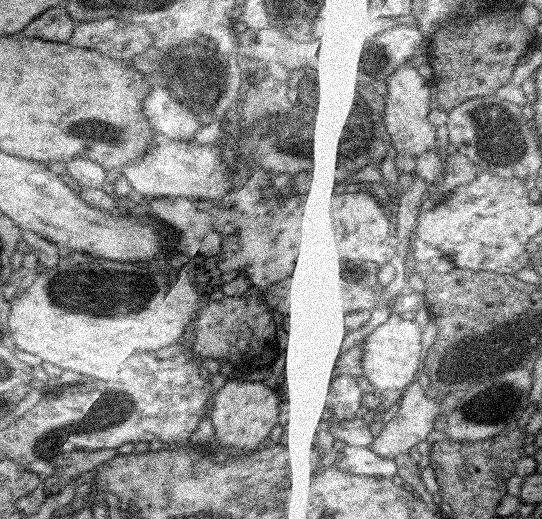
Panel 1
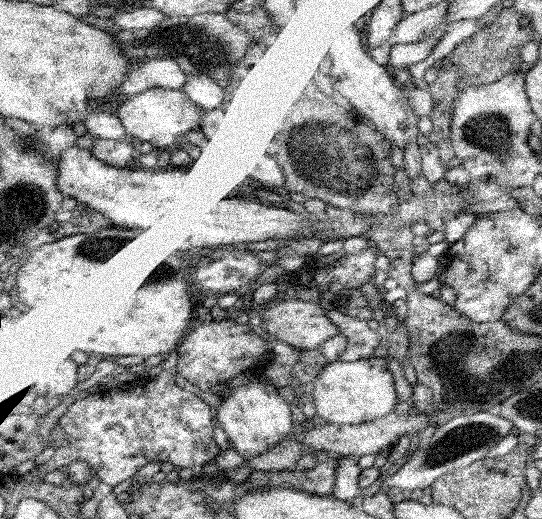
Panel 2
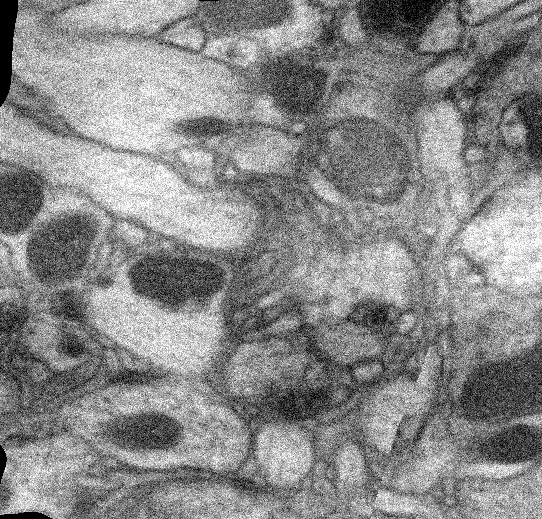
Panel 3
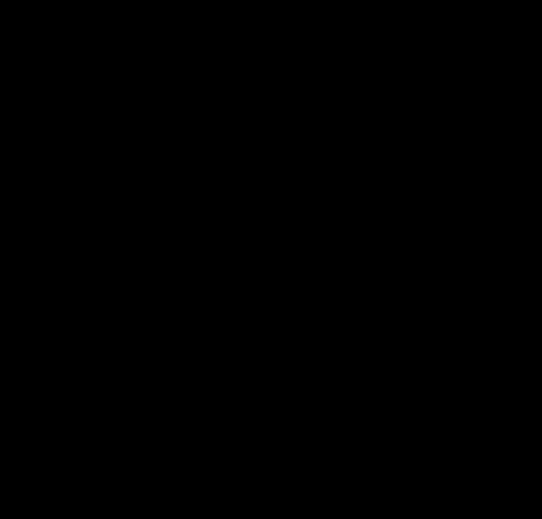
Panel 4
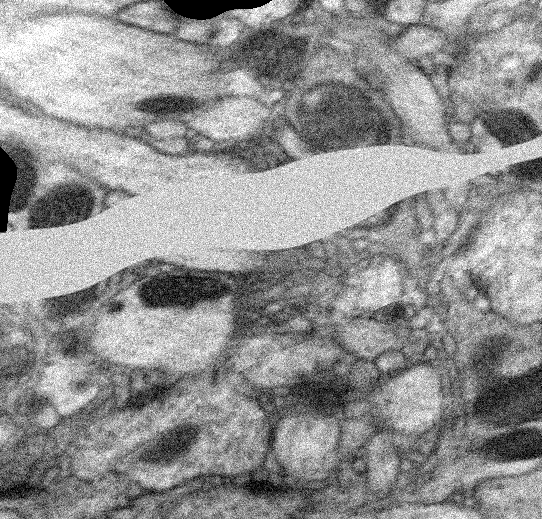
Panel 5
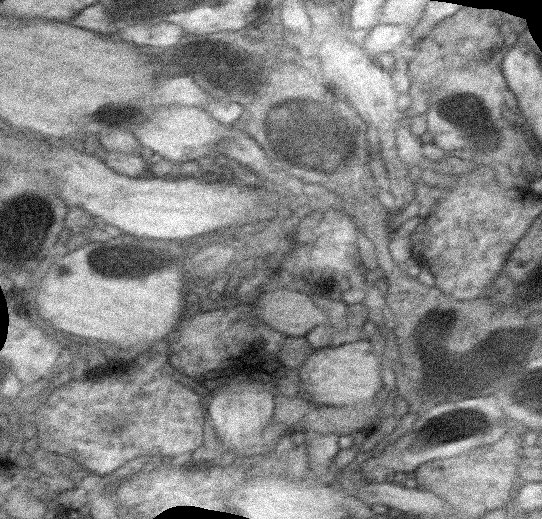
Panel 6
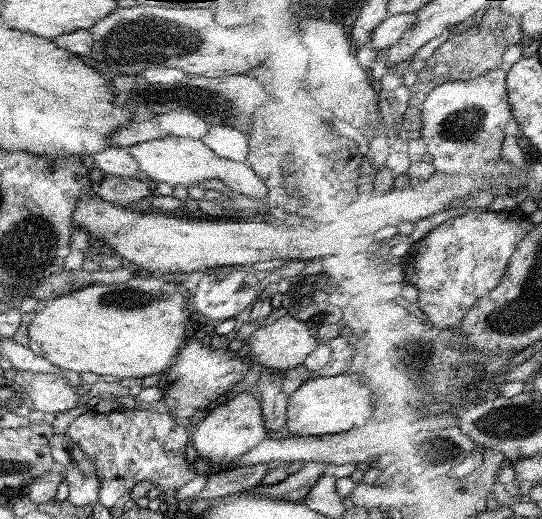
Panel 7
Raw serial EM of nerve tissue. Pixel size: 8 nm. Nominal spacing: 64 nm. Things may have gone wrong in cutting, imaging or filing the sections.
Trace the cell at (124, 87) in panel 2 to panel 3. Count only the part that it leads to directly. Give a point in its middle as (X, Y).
(263, 110)

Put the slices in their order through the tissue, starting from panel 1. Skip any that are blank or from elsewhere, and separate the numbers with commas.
1, 3, 5, 6, 2, 7

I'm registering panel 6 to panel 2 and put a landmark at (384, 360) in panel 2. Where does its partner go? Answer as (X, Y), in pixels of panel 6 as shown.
(367, 344)

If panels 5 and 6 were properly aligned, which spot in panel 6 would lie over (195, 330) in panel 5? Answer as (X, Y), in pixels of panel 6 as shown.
(147, 310)

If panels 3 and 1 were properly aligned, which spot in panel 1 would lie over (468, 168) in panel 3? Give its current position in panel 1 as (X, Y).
(434, 131)

